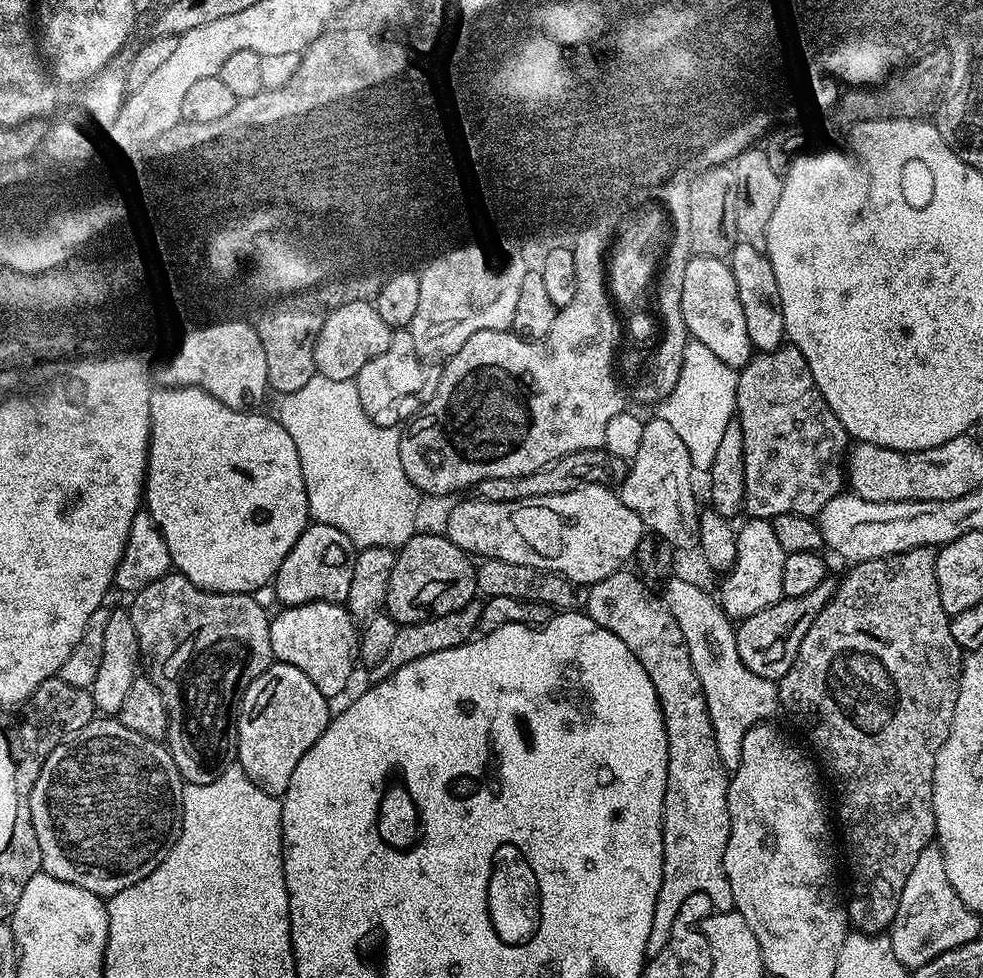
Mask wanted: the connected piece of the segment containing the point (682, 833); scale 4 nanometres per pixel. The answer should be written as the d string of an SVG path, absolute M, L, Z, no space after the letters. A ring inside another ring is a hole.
M621 570L610 578L602 578L602 582L588 588L586 614L598 626L610 630L642 662L646 674L650 674L650 682L654 686L656 696L660 699L660 709L664 715L664 729L668 739L668 774L666 776L666 794L664 795L664 821L662 822L662 838L664 839L664 873L662 886L658 890L658 902L654 906L654 922L650 926L650 938L646 942L646 957L651 958L662 954L666 942L670 938L670 926L674 926L674 918L678 918L678 910L690 894L701 892L712 899L713 909L728 910L733 907L730 882L726 878L724 855L730 838L730 810L728 809L729 769L725 768L718 754L716 731L710 718L710 710L706 706L706 698L702 690L702 682L698 682L698 674L690 662L690 654L686 642L682 638L682 630L678 630L678 622L670 614L668 605L659 595L656 596L648 588L639 575L631 576L628 570Z

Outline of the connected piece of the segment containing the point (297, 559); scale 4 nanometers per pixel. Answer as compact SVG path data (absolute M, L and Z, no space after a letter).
M309 523L298 542L286 554L274 577L274 596L281 605L304 604L310 600L347 601L350 577L354 575L354 545L350 537L333 524Z

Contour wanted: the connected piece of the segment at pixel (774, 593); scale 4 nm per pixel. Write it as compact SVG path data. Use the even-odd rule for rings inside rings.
M748 518L745 521L744 525L739 525L736 534L736 561L732 563L732 567L721 579L725 580L721 582L720 592L718 591L718 603L729 618L753 616L758 614L758 610L766 610L770 606L774 606L779 600L785 599L782 590L782 566L786 553L782 550L778 537L774 534L772 521L759 518Z

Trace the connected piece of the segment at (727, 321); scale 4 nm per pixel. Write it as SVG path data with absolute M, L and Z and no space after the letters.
M693 255L682 274L682 302L680 305L689 337L702 342L708 349L714 350L714 354L718 354L718 358L722 358L722 362L726 362L726 366L739 370L752 358L754 349L750 342L750 334L746 334L746 314L742 314L738 286L727 259L719 256Z

